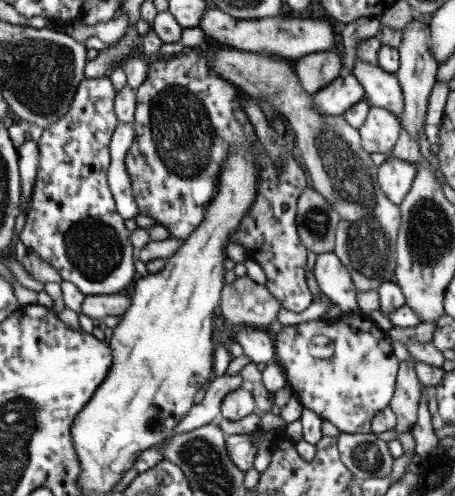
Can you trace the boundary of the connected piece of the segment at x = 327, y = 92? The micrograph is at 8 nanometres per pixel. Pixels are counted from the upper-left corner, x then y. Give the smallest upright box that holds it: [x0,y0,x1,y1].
[311,72,364,116]

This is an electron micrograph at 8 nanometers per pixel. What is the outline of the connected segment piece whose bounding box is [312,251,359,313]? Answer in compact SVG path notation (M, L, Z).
M333 251L318 254L315 257L312 273L320 292L329 298L329 300L332 300L332 304L338 306L343 313L359 310L355 298L356 292L359 290L352 284L347 269L340 263L340 260L335 256Z

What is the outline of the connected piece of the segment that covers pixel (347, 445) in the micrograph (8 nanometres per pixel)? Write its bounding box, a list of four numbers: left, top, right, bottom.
[336,433,393,480]

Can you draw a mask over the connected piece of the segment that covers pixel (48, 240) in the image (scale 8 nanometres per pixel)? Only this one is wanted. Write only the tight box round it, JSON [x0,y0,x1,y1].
[19,75,135,295]

